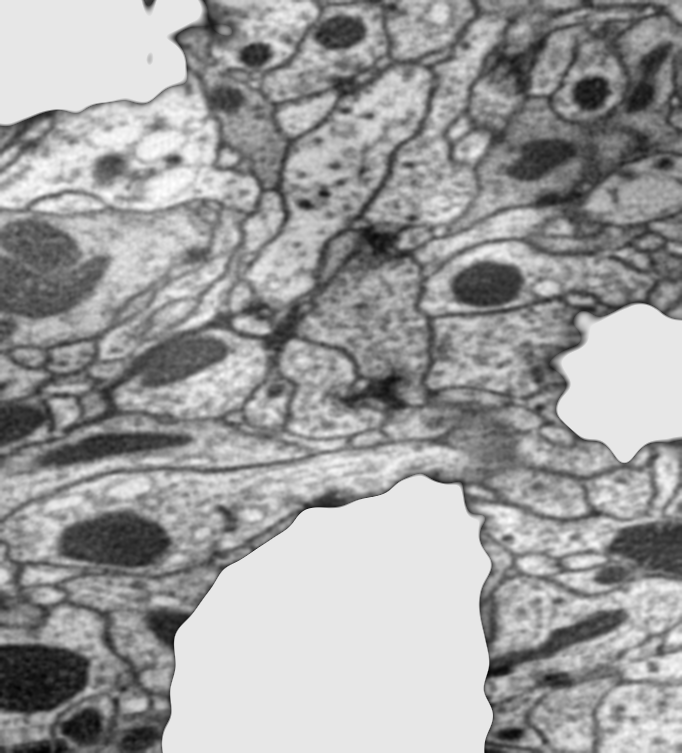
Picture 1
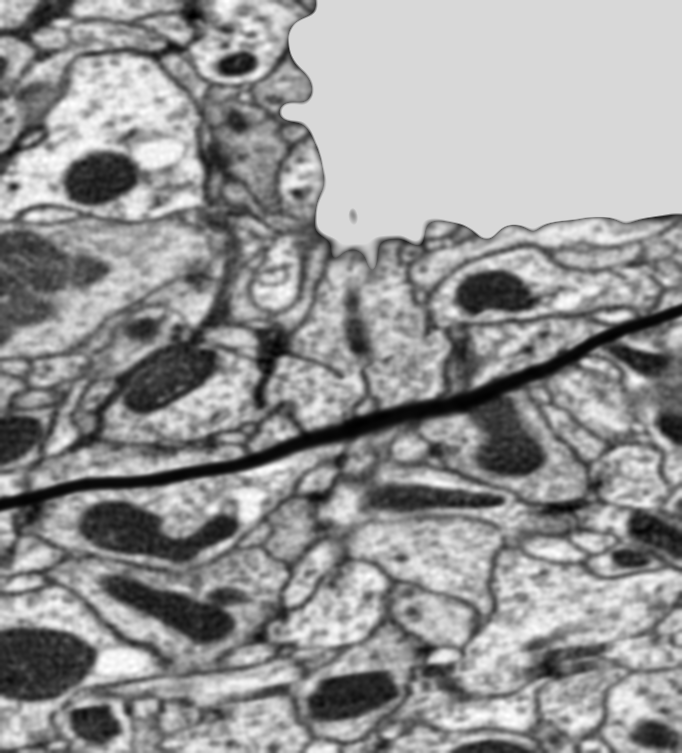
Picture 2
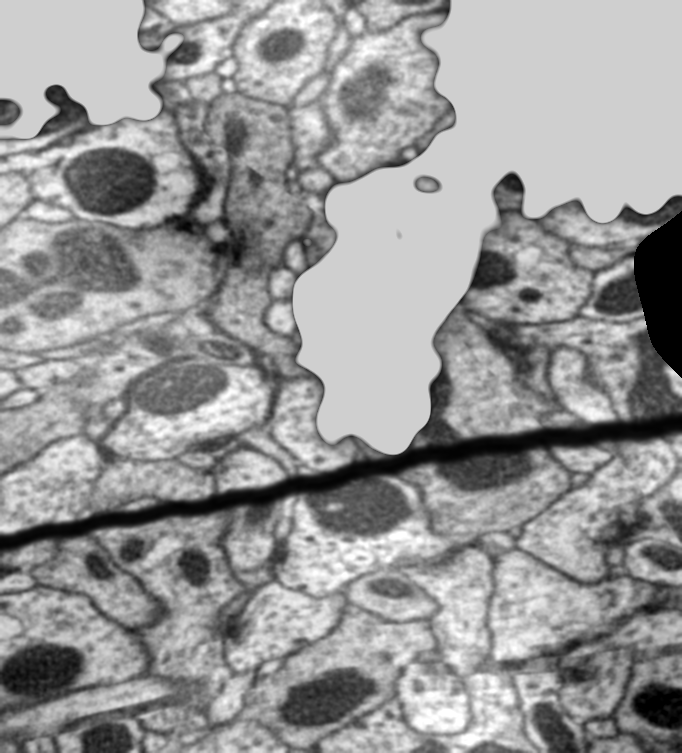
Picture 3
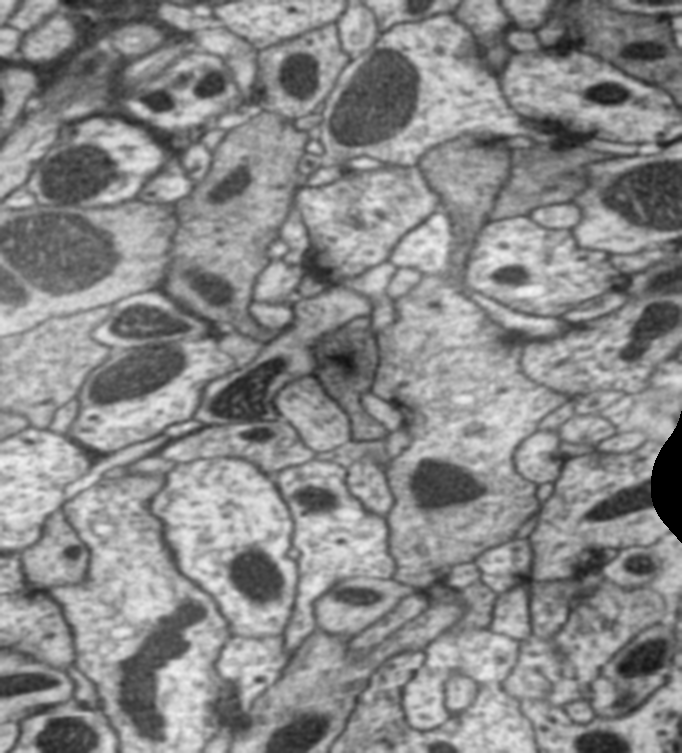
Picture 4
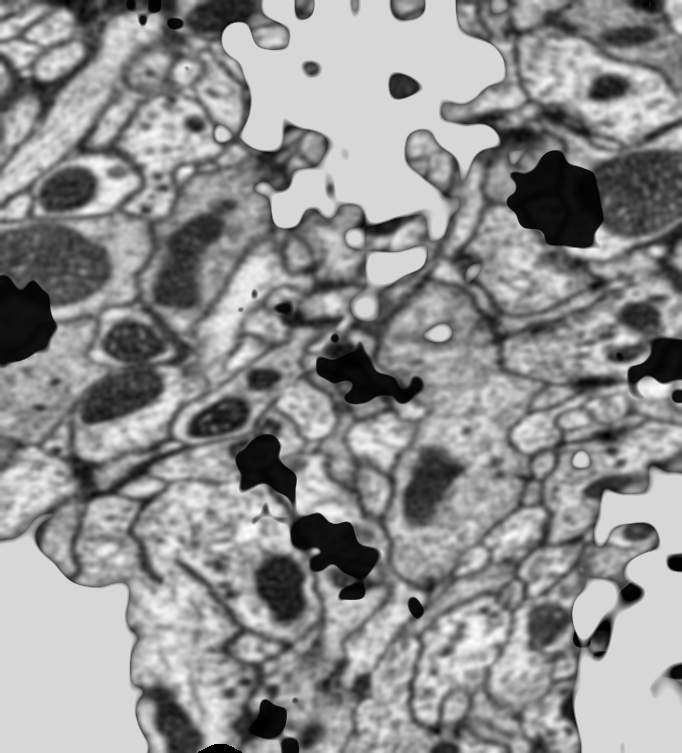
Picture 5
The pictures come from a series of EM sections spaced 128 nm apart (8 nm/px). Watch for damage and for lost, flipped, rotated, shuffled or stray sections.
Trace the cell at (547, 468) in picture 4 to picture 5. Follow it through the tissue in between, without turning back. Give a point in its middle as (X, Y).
(537, 432)

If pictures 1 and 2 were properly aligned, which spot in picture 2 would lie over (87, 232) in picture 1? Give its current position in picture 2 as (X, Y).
(79, 243)

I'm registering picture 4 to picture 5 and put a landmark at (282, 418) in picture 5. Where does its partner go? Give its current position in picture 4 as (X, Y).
(284, 427)

